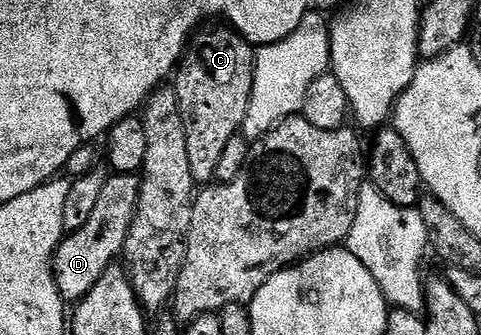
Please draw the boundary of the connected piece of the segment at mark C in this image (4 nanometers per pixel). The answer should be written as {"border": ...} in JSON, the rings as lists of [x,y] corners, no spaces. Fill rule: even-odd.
{"border":[[[210,25],[191,38],[176,68],[172,86],[178,94],[178,110],[186,126],[188,165],[192,165],[195,184],[215,182],[228,141],[242,130],[252,93],[254,53],[255,48],[237,31],[226,25]]]}

